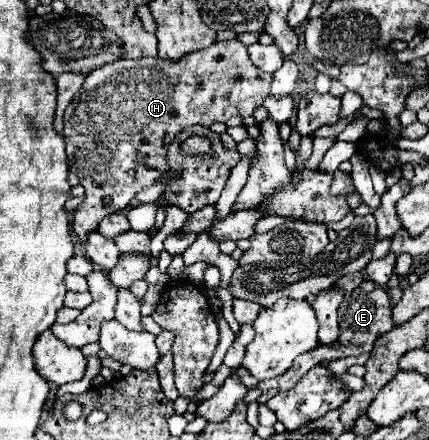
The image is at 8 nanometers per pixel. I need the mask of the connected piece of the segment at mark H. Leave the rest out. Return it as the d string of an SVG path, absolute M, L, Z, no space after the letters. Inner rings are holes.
M236 39L216 41L206 49L180 57L178 61L162 57L146 57L136 61L124 59L94 69L64 113L64 143L68 165L70 171L78 175L80 185L86 189L82 203L74 211L72 223L82 243L88 231L98 227L100 219L104 219L108 213L128 207L140 189L150 187L156 179L162 177L162 173L166 171L168 145L178 131L182 131L190 123L212 125L216 121L228 121L234 115L252 115L254 109L262 105L264 97L270 93L270 81L272 75L260 71L248 59L246 45Z

